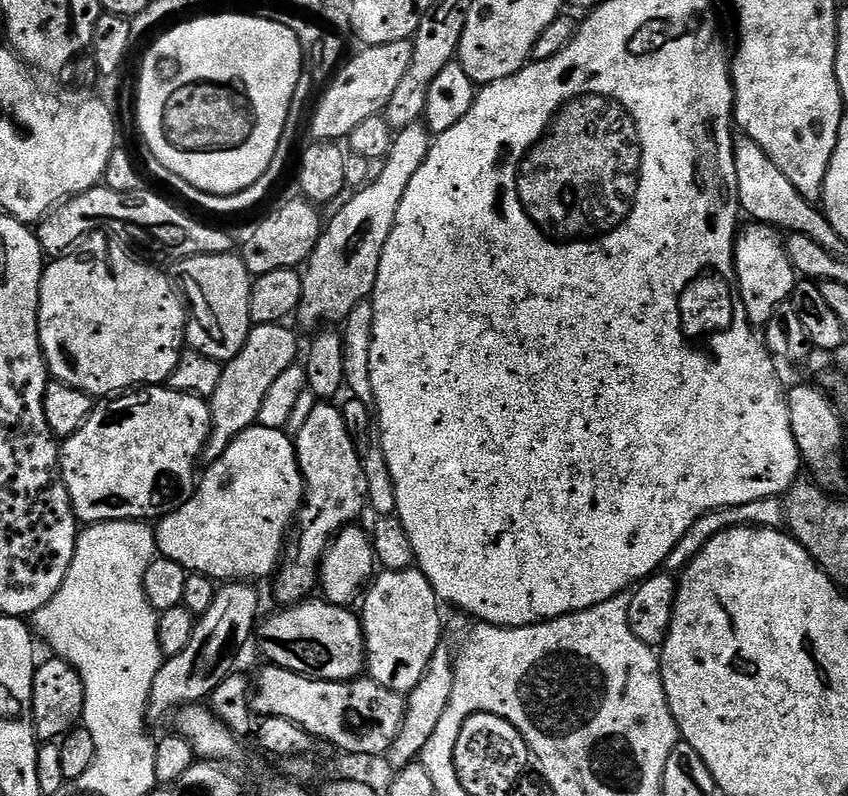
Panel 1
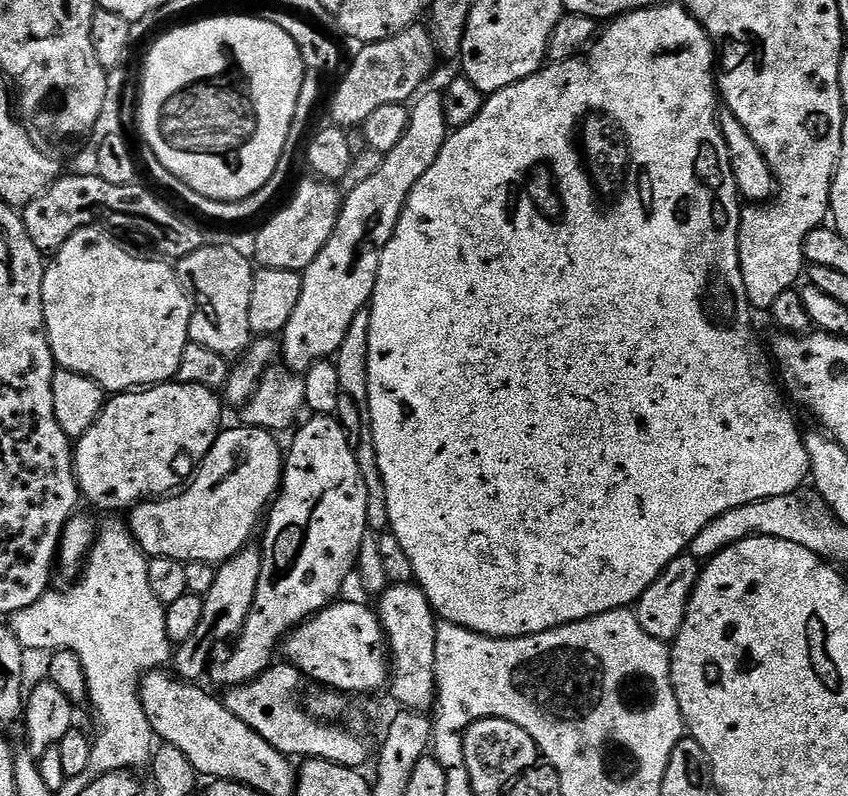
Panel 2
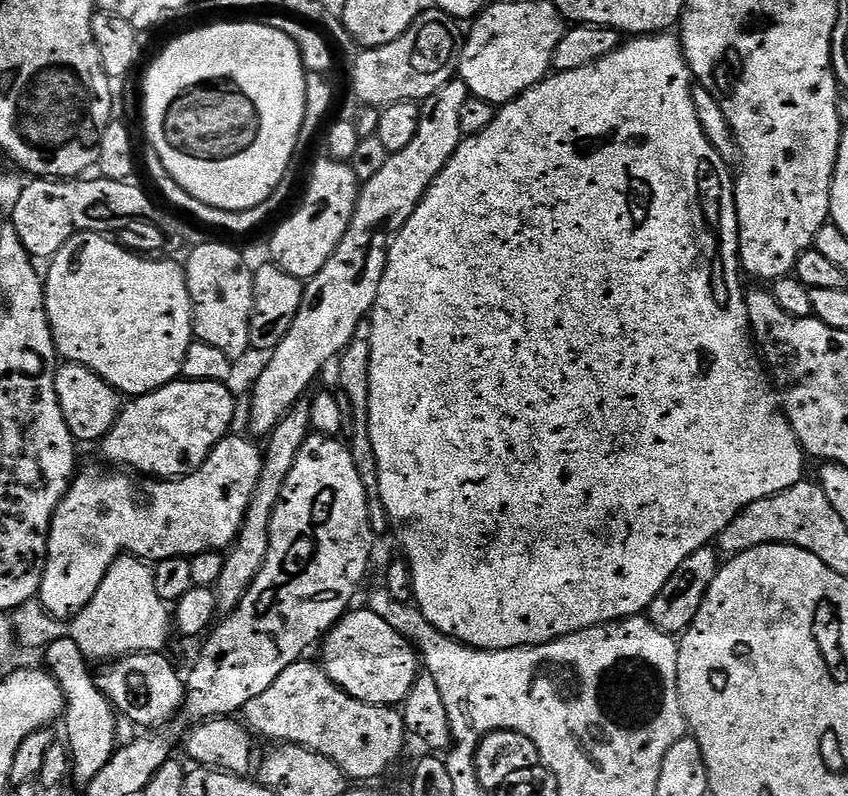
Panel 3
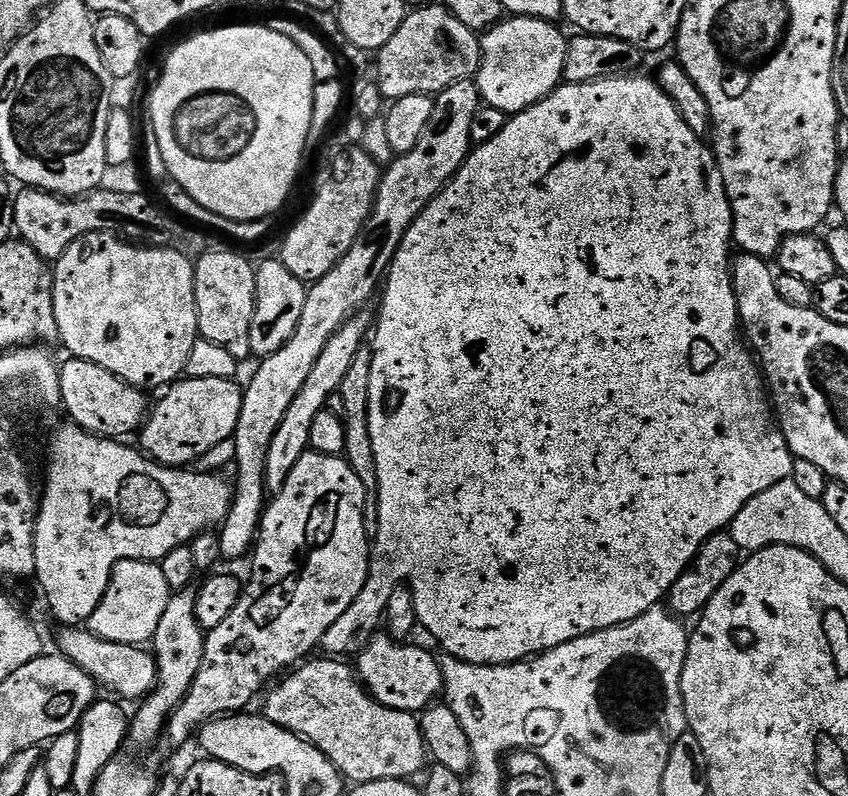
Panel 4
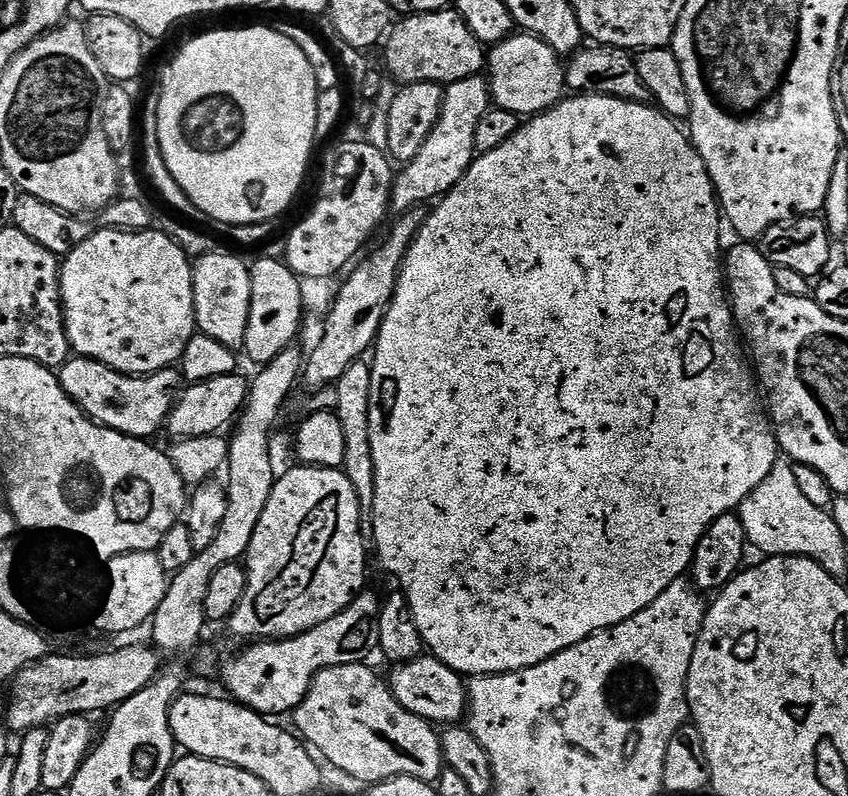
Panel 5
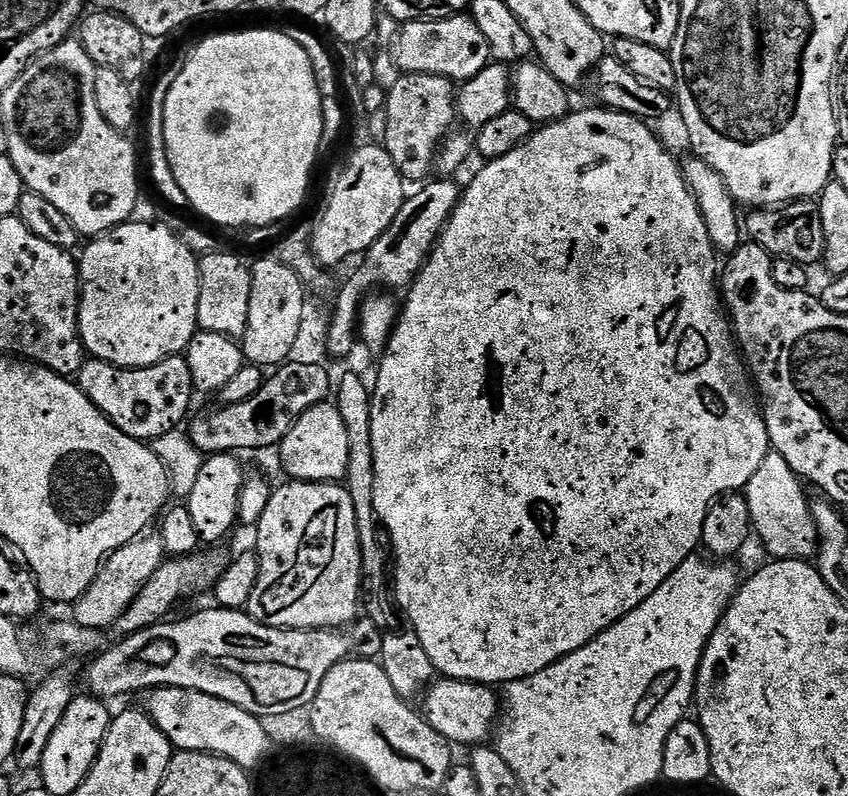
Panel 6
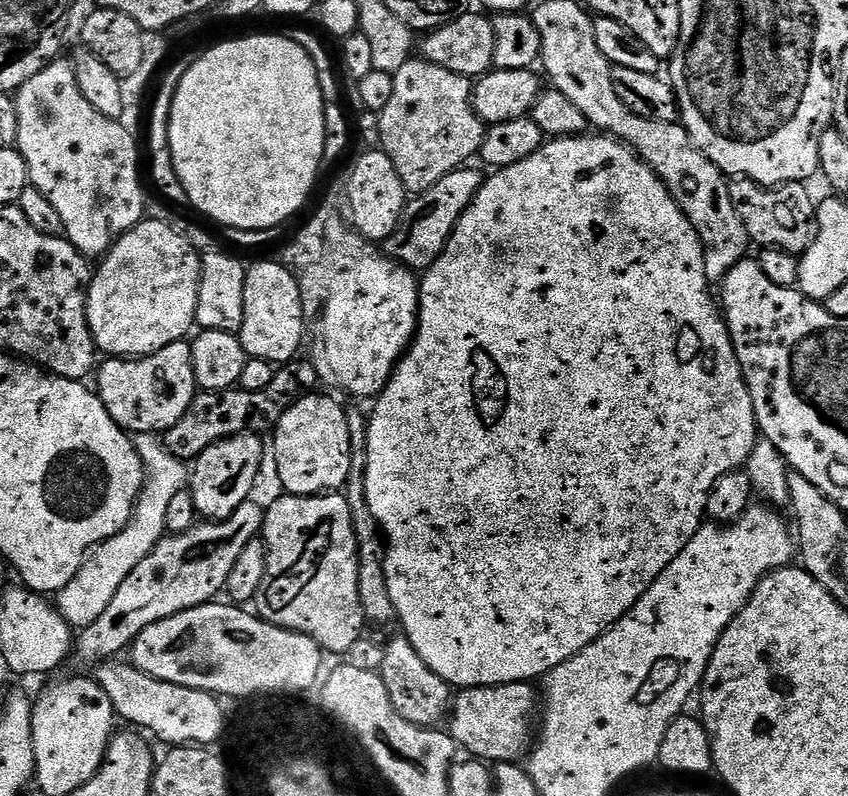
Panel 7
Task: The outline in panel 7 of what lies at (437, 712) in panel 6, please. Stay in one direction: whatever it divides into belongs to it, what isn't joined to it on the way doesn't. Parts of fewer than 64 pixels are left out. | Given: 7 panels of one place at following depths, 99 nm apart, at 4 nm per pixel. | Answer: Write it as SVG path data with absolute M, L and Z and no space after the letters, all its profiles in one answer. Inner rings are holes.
M497 684L495 688L466 688L460 696L451 701L450 719L446 728L461 749L468 751L469 757L481 762L516 762L529 755L534 744L534 724L532 728L532 700L519 684Z

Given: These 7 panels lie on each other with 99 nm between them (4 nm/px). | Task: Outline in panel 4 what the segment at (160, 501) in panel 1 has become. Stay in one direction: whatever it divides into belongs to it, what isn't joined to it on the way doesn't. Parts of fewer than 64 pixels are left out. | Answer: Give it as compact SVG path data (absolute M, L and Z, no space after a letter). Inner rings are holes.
M184 378L173 383L163 393L165 396L151 405L138 432L139 447L160 464L195 465L206 450L235 437L238 414L242 414L244 401L244 388L236 383L235 379L226 378Z

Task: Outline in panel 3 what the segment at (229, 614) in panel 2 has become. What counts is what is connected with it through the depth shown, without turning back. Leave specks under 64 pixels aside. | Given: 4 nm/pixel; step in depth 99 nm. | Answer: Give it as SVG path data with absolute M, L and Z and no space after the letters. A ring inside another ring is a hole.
M300 402L287 416L282 417L280 425L267 437L268 448L266 444L262 452L264 465L262 466L262 474L258 478L258 486L250 498L250 506L246 510L244 521L240 523L238 534L226 549L222 578L214 588L217 613L227 614L235 610L242 602L246 590L250 590L254 578L258 578L258 574L266 562L268 527L272 521L276 503L282 494L282 486L286 486L286 478L290 478L294 458L298 458L298 450L302 450L302 442L308 435L310 435L308 404Z

